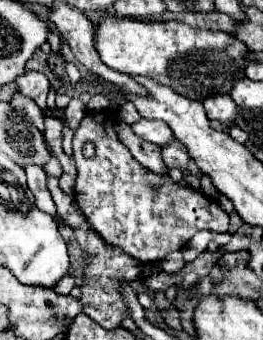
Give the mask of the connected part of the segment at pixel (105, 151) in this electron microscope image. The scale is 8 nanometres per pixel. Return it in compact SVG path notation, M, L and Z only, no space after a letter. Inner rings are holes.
M112 111L86 113L80 121L72 149L78 169L74 199L82 209L90 227L102 235L102 239L114 247L120 247L130 257L148 263L160 261L166 253L182 249L196 231L228 231L228 213L200 191L194 191L188 183L174 183L170 175L158 175L142 167L118 139L116 133L118 117ZM92 141L96 155L86 159L82 145Z

